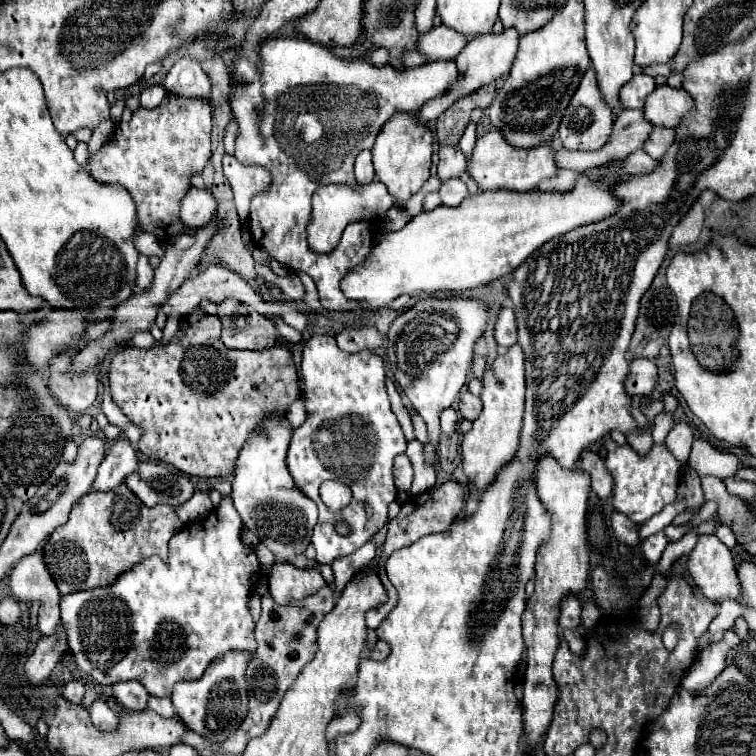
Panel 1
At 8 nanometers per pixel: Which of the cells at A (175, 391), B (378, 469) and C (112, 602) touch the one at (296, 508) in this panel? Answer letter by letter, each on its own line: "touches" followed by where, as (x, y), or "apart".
A: touches (249, 436)
B: touches (299, 487)
C: touches (236, 510)

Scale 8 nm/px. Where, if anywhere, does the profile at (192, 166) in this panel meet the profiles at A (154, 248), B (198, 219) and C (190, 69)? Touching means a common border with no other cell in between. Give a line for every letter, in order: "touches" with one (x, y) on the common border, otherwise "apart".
A: touches (154, 234)
B: touches (180, 210)
C: touches (188, 97)

